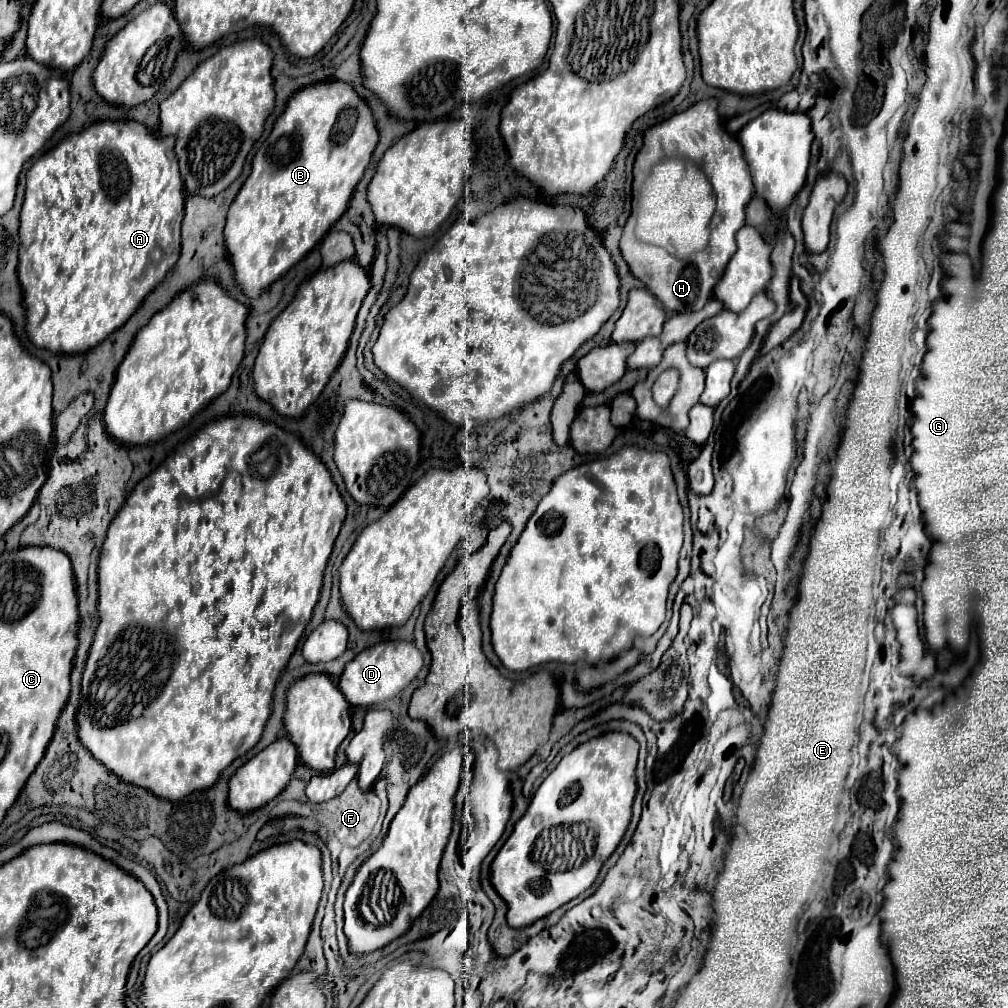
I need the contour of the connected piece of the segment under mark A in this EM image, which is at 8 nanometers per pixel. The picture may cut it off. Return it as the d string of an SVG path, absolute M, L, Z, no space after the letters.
M97 121L85 127L81 133L67 137L57 149L43 155L27 171L25 201L21 207L19 227L19 283L23 287L23 303L27 311L27 335L29 339L53 353L77 355L99 345L107 335L117 331L143 303L143 299L165 279L167 271L177 263L181 255L181 221L183 221L183 181L175 157L175 137L155 137L147 127L135 121Z

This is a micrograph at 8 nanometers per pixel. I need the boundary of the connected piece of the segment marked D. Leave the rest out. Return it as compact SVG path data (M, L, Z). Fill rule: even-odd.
M385 641L361 651L353 661L345 665L339 679L339 689L345 699L355 707L371 707L397 697L421 671L423 657L415 643L409 641Z

